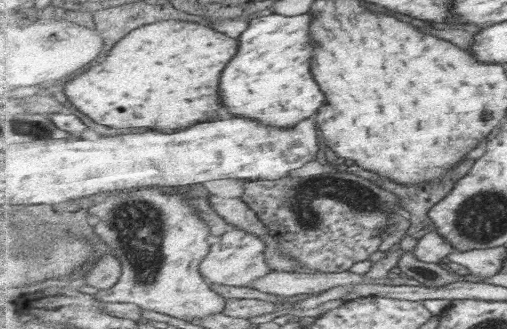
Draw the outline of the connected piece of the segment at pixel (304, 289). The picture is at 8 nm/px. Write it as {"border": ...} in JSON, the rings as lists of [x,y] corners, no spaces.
{"border":[[[312,271],[274,272],[261,277],[250,288],[285,298],[295,295],[318,295],[339,286],[363,283],[365,277],[359,273],[321,273]]]}

